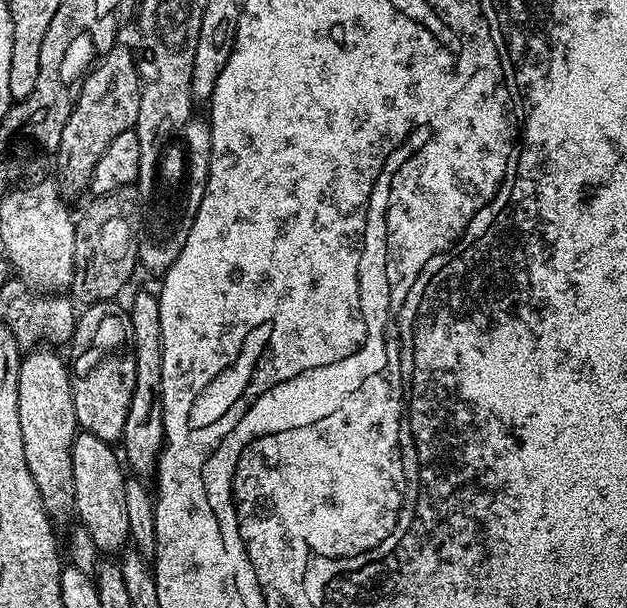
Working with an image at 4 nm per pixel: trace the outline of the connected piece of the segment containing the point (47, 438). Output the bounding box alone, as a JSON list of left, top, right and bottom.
[18,346,78,522]

